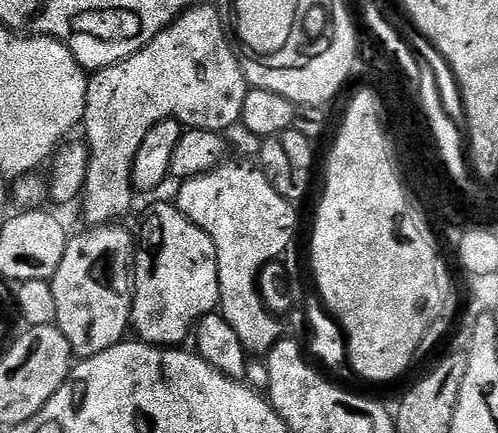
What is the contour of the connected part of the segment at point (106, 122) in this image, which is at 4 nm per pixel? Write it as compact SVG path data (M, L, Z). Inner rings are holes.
M197 2L193 8L186 9L173 24L163 28L149 44L142 46L138 54L130 54L130 58L89 75L86 110L82 121L82 136L88 145L88 169L82 193L85 225L120 222L131 210L134 158L138 154L138 146L146 142L146 134L150 134L158 122L176 120L185 129L201 128L221 134L227 133L227 128L240 124L242 102L246 102L250 87L240 61L228 38L226 25L220 20L219 7L215 3Z

